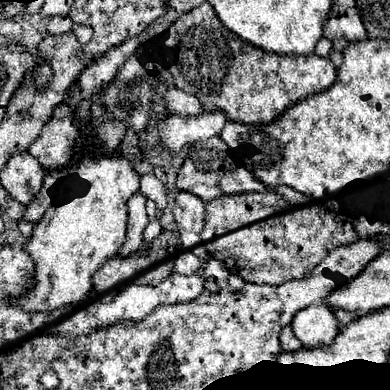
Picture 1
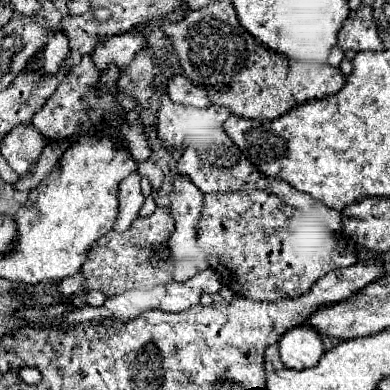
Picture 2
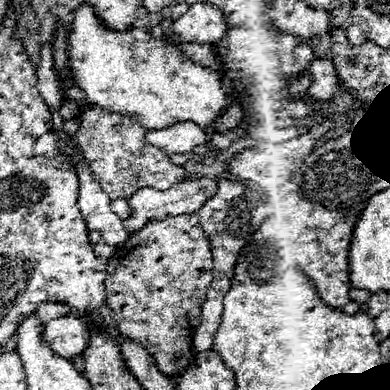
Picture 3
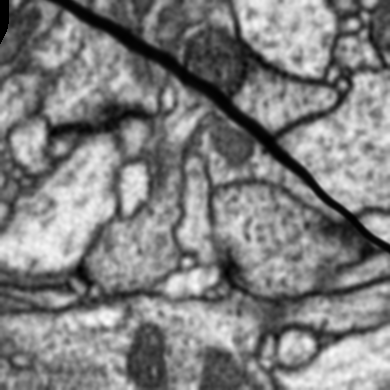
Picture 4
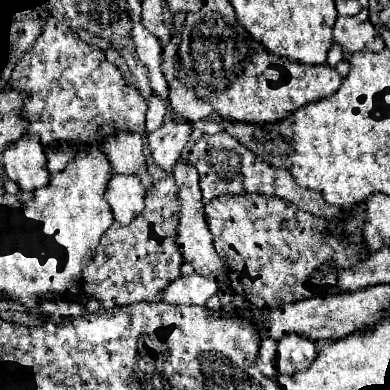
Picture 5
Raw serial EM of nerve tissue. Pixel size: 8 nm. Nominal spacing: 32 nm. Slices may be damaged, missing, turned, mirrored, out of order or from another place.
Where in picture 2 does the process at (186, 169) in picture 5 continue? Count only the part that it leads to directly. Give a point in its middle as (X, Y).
(187, 201)

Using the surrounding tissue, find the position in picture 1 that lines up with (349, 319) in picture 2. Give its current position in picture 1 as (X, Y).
(359, 294)

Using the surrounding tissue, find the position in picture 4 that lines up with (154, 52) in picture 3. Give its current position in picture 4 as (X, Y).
(44, 190)

